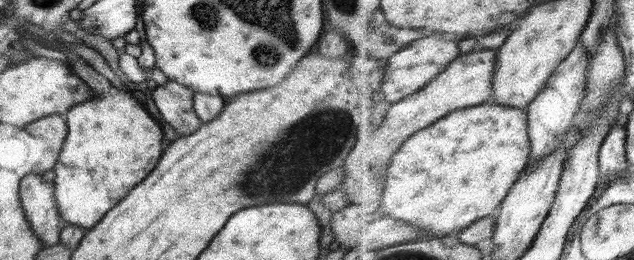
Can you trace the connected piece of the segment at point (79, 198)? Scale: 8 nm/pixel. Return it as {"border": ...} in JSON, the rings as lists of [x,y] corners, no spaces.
{"border":[[[46,49],[44,55],[64,61],[80,79],[84,80],[88,87],[91,87],[92,98],[81,104],[68,108],[65,114],[68,134],[64,138],[60,156],[54,164],[55,179],[53,185],[54,200],[58,209],[59,217],[64,223],[82,227],[85,231],[94,227],[104,215],[115,207],[120,200],[128,196],[128,193],[142,182],[145,177],[156,167],[162,156],[162,132],[156,115],[149,108],[144,95],[131,91],[122,91],[108,81],[106,77],[94,70],[92,66],[76,55],[72,50],[60,52],[56,49]]]}

